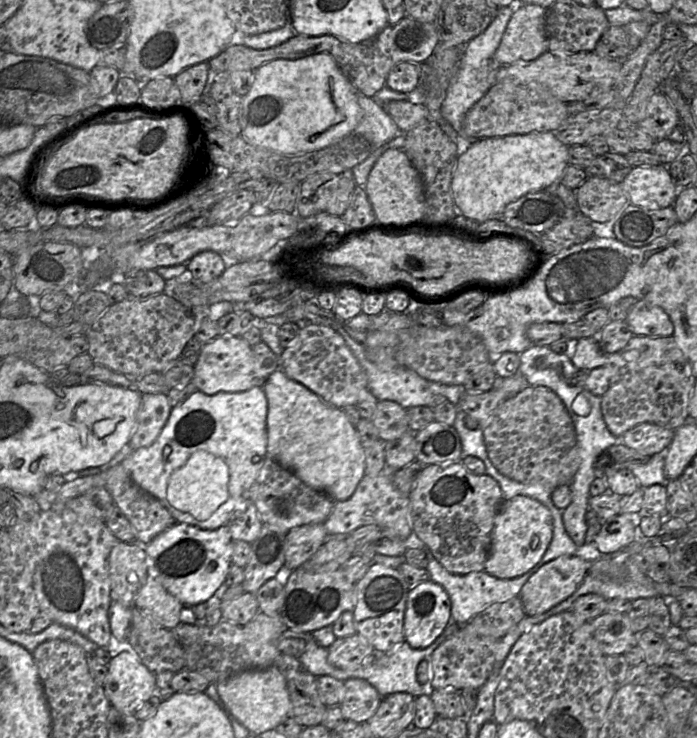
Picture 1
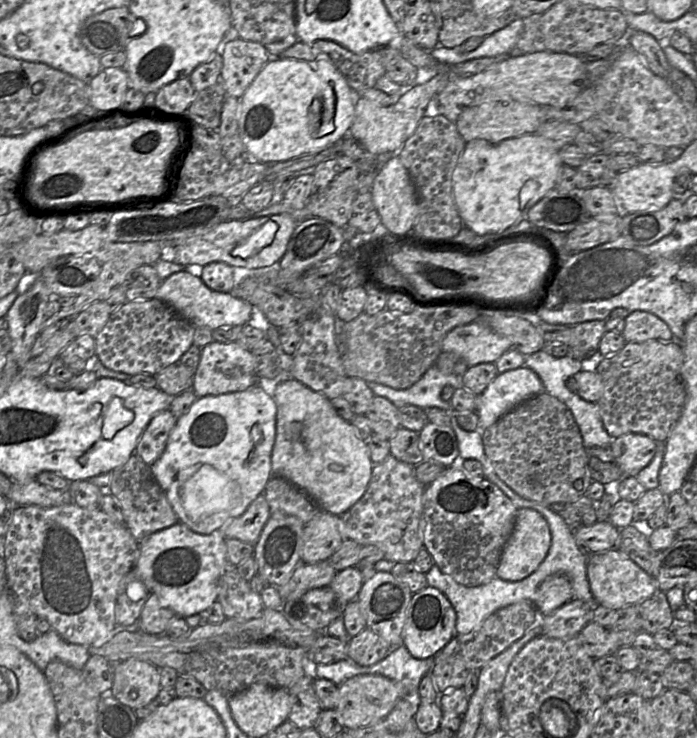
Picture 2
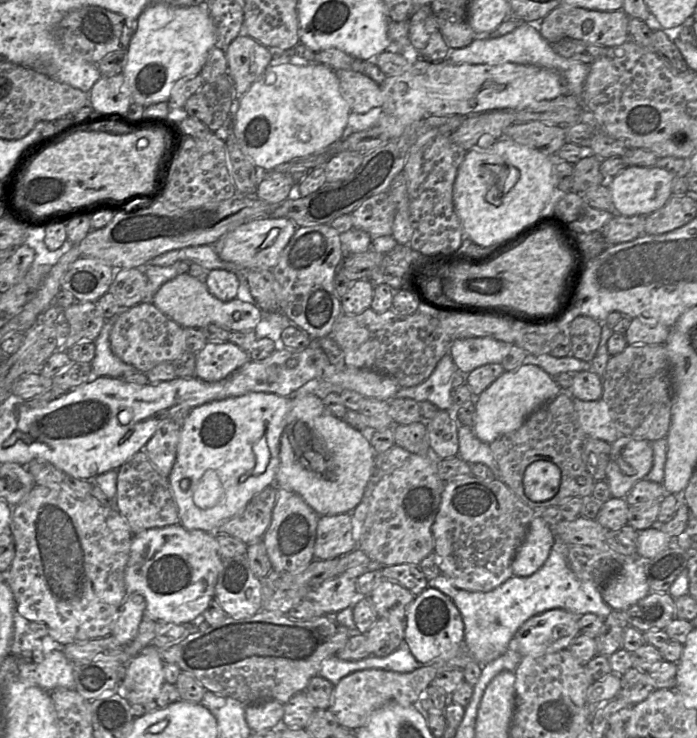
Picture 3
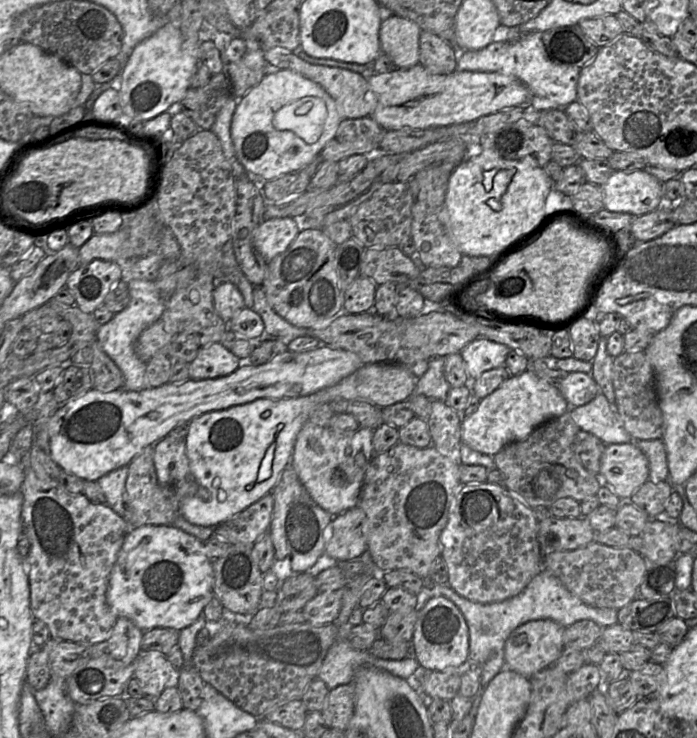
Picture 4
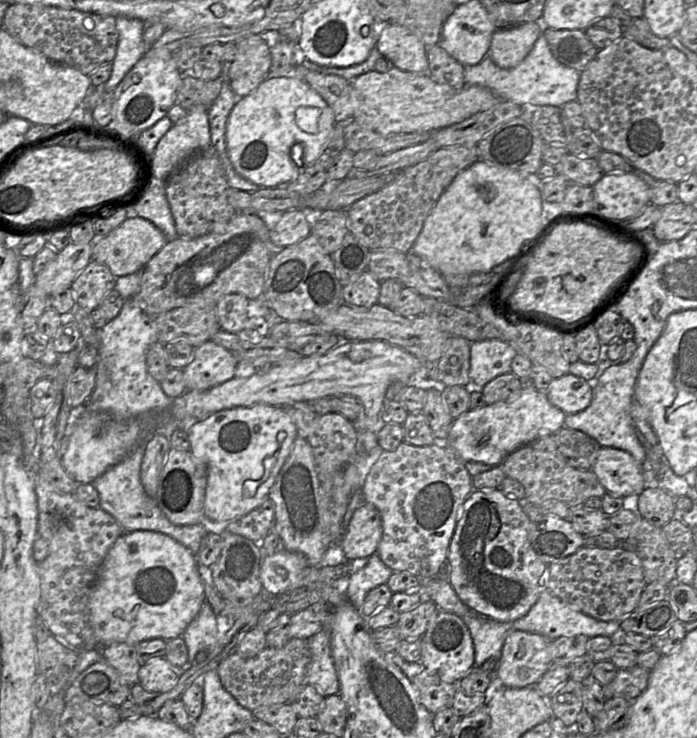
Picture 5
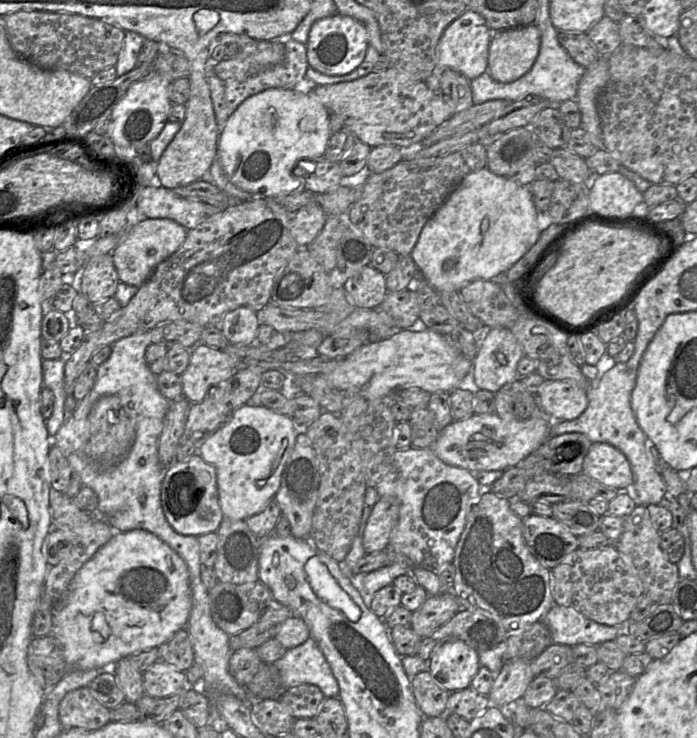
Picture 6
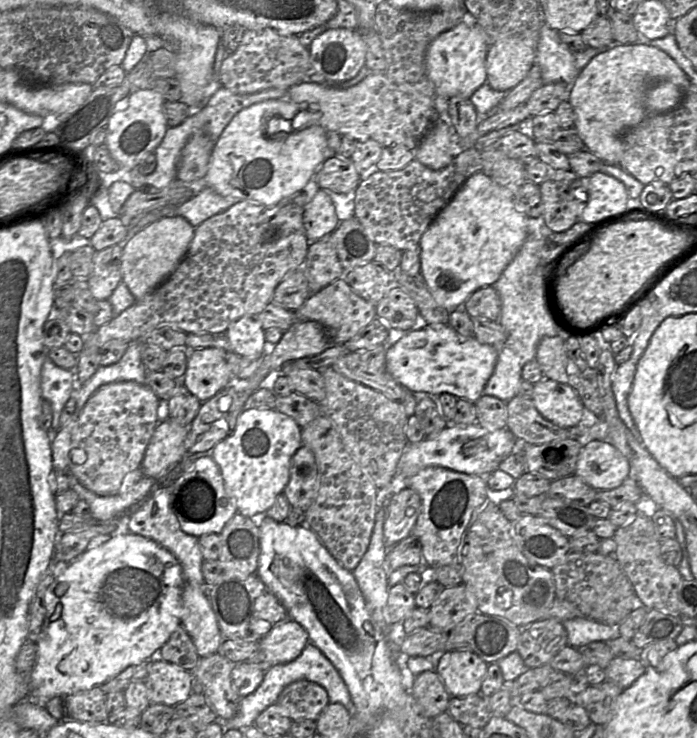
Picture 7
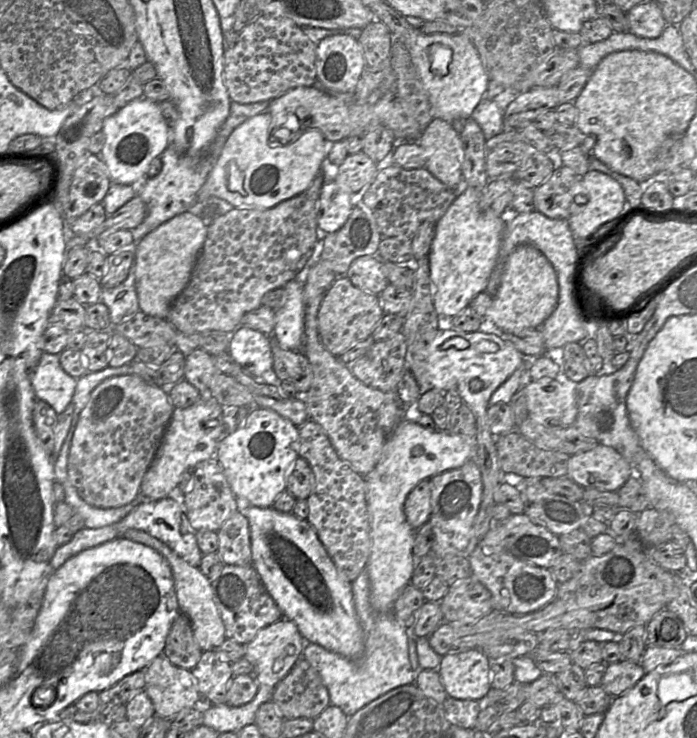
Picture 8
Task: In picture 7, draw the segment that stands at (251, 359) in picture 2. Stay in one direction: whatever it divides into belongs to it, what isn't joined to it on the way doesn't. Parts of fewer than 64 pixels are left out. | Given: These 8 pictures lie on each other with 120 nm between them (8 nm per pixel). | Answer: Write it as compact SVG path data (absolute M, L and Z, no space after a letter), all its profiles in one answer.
M216 348L189 350L181 383L201 403L211 399L232 381L226 359Z

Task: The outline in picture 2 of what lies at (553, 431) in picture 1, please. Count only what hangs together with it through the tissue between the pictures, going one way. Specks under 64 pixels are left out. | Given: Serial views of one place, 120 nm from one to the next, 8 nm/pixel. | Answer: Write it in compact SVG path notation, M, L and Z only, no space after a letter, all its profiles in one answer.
M542 392L522 402L482 431L484 451L496 474L524 499L543 506L573 503L586 495L593 479L578 425L569 408Z

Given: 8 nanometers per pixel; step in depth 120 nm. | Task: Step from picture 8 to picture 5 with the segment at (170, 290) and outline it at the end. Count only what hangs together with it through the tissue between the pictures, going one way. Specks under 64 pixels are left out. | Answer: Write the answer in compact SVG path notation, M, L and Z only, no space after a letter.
M141 217L127 218L120 226L93 242L92 261L107 266L117 277L142 271L145 265L167 243L163 233L149 220Z

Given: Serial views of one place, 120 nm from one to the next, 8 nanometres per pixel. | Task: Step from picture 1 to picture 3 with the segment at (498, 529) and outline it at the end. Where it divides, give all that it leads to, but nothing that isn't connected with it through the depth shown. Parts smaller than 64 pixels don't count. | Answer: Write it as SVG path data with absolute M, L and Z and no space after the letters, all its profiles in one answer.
M537 515L531 521L526 538L513 560L513 576L528 577L536 573L548 559L553 544L551 526Z

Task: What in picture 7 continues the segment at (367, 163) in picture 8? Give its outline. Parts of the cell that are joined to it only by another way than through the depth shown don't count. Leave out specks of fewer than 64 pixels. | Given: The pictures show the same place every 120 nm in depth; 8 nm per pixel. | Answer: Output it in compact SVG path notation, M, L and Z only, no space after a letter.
M330 156L316 173L315 180L320 189L336 193L347 193L360 183L360 172L351 158Z

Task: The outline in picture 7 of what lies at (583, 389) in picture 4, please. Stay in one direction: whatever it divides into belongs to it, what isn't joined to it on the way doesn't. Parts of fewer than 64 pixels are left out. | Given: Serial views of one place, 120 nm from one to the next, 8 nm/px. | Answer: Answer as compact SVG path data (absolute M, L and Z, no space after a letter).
M543 379L534 384L532 400L544 418L561 428L575 427L582 419L584 405L570 385Z

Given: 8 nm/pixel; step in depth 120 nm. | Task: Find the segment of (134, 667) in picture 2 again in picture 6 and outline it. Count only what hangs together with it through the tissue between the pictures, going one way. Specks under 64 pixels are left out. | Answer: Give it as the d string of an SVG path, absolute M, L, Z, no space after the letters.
M159 660L143 673L144 692L155 698L165 698L190 690L186 673Z

